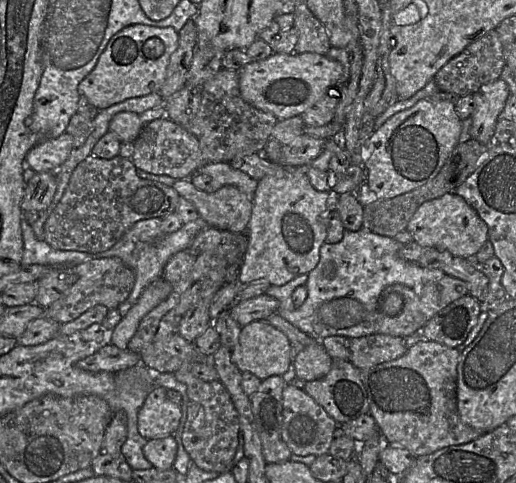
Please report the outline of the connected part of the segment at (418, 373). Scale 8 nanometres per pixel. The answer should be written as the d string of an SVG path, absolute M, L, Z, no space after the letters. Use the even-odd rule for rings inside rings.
M416 338L407 352L392 361L361 370L367 391L369 414L374 418L384 445L407 449L413 456L466 444L484 434L464 424L457 409L457 365L460 350Z

